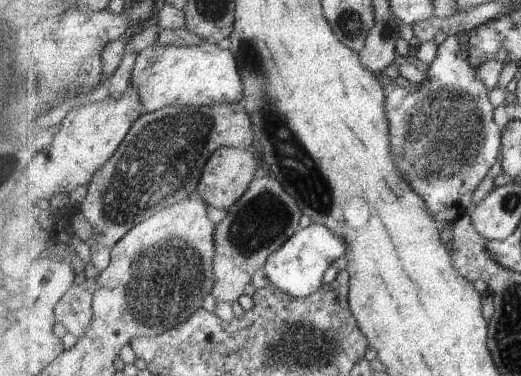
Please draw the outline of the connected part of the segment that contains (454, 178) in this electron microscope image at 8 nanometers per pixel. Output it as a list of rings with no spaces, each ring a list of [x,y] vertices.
[[[448,35],[438,47],[438,57],[429,66],[424,83],[409,91],[403,87],[394,88],[388,95],[386,106],[398,171],[414,191],[422,195],[434,219],[447,223],[470,212],[474,191],[486,179],[503,149],[503,129],[494,121],[495,108],[488,97],[491,90],[478,79],[478,68],[470,63],[468,53],[456,35]]]

